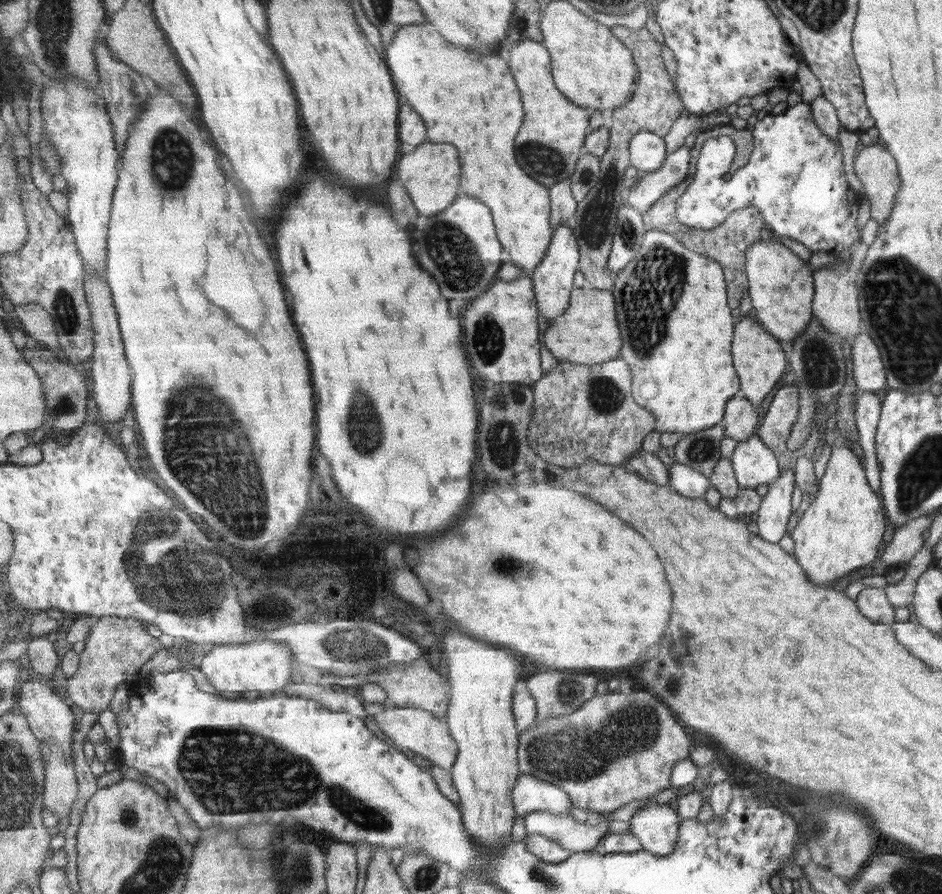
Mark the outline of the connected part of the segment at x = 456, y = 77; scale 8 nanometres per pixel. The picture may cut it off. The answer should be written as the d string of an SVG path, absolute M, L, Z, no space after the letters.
M433 24L403 26L397 32L397 42L393 42L393 46L385 51L385 59L397 90L407 96L409 102L413 102L413 108L425 118L425 124L429 126L429 140L449 142L461 150L460 161L463 166L462 174L465 176L462 193L467 192L489 206L497 222L498 237L502 245L510 250L511 262L533 279L536 268L544 260L552 244L552 198L549 187L529 178L529 174L525 174L525 170L517 164L515 138L519 134L519 128L523 126L525 110L513 74L505 72L505 76L495 76L489 66L485 66L477 58L475 52L459 48L453 42L445 40L433 28Z

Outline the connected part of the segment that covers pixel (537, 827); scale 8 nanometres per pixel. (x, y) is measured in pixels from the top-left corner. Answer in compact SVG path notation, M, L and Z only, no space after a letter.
M532 812L524 817L525 841L534 835L542 835L557 841L572 853L597 851L602 840L609 834L613 820L595 826L579 822L571 815L555 815L549 812Z

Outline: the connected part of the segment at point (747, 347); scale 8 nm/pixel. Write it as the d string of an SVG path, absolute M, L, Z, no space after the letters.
M740 320L735 324L731 342L733 366L737 374L738 391L742 399L754 405L763 402L765 395L773 390L775 383L783 379L786 359L778 340L775 340L760 324L753 320Z

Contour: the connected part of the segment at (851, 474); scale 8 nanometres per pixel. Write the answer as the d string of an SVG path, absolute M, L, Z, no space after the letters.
M836 443L831 447L829 459L825 467L823 476L818 480L817 493L815 499L798 518L793 529L788 530L787 536L794 542L792 556L799 563L804 572L804 576L809 582L815 585L827 586L834 580L865 566L871 564L877 557L877 552L881 548L881 538L883 538L883 526L885 518L880 497L877 497L871 486L868 485L864 475L864 467L861 465L860 453L852 447L844 447L841 443Z

